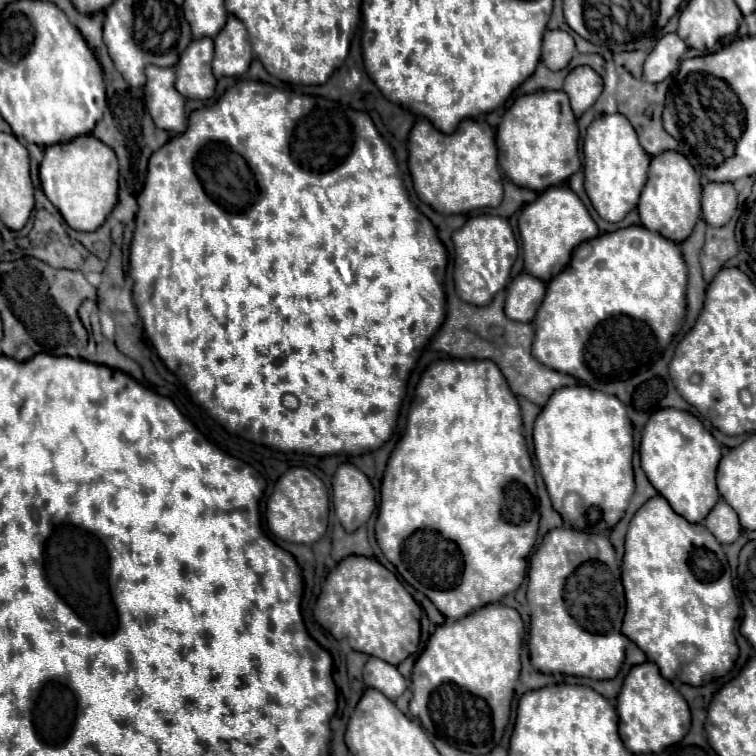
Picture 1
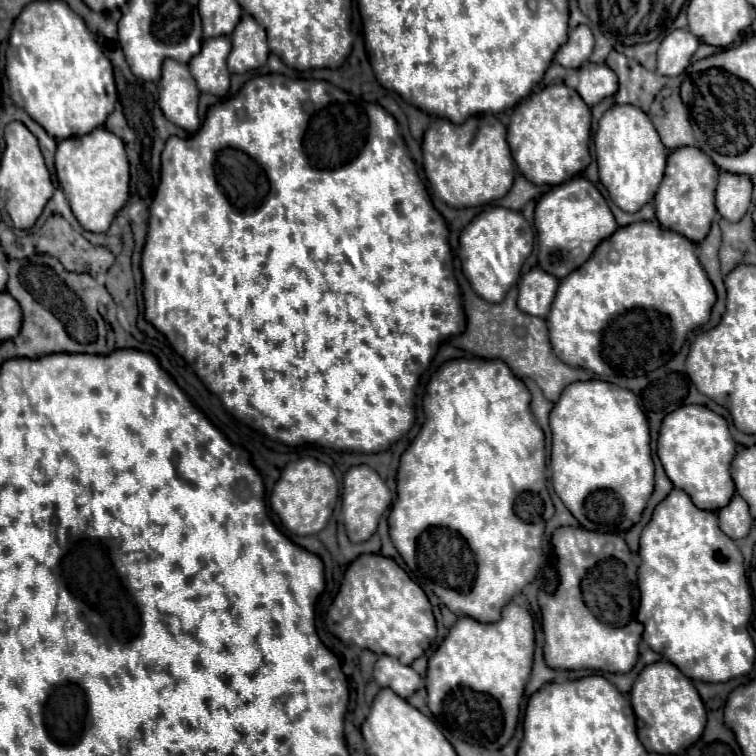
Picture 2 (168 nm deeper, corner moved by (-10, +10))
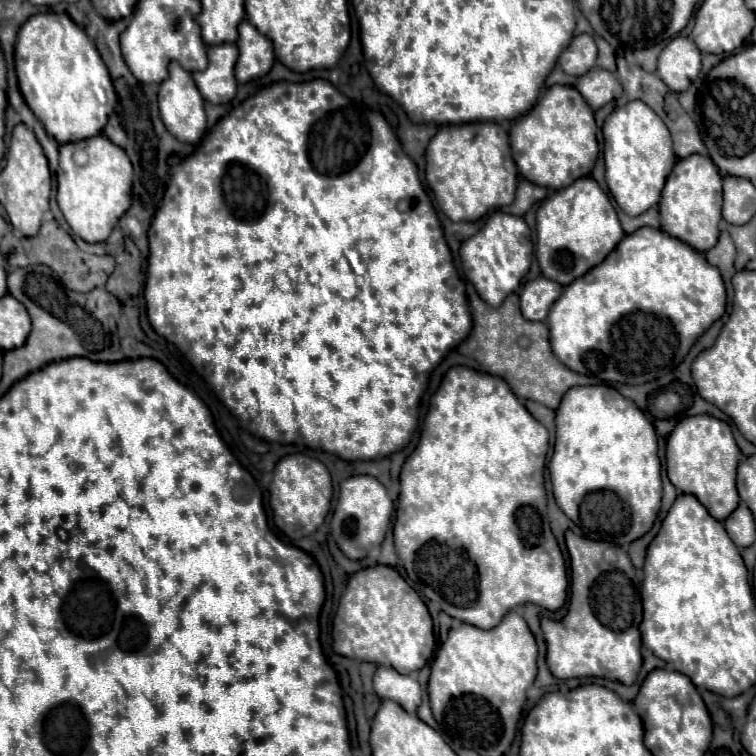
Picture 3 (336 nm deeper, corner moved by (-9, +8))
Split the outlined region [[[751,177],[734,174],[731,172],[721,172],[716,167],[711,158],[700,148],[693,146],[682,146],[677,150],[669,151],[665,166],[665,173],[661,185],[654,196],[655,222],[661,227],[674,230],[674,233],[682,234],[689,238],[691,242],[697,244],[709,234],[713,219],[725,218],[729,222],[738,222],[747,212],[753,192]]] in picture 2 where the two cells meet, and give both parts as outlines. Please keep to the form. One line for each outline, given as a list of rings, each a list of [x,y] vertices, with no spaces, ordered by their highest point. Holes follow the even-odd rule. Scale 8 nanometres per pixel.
[[[695,145],[669,151],[664,177],[653,199],[655,222],[686,236],[695,244],[700,243],[709,234],[713,219],[718,216],[715,206],[718,175],[719,168]]]
[[[721,172],[715,188],[715,206],[718,218],[738,222],[747,212],[753,192],[751,177]]]

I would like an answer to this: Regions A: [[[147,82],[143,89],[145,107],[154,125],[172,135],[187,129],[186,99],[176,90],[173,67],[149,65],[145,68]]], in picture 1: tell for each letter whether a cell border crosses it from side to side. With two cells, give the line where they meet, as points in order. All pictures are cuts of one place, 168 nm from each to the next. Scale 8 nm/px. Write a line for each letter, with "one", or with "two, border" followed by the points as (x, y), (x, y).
A: one

